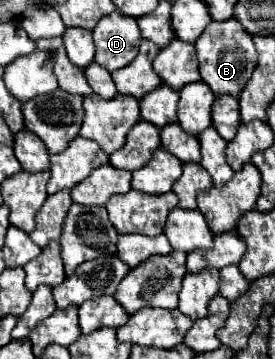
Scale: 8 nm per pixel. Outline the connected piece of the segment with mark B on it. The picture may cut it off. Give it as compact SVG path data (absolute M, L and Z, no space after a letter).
M228 19L226 23L210 23L206 33L196 41L196 55L200 63L202 81L212 89L214 95L232 95L238 97L246 87L254 67L256 67L256 49L252 37L244 31L238 19Z

